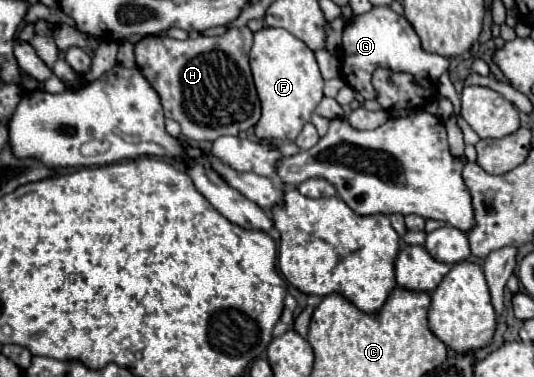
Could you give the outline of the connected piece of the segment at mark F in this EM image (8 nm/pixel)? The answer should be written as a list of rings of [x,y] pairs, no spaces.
[[[265,27],[254,33],[251,71],[261,101],[261,119],[255,125],[255,135],[259,139],[295,139],[323,99],[323,77],[315,53],[289,31]]]

